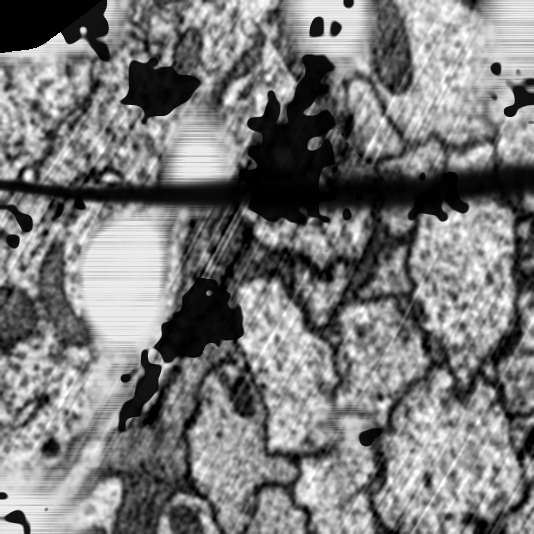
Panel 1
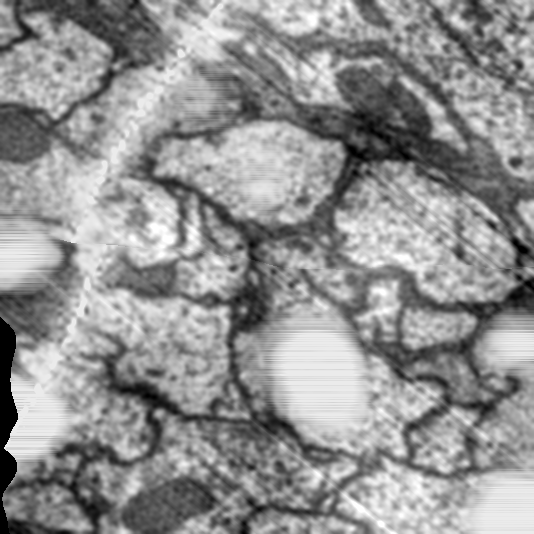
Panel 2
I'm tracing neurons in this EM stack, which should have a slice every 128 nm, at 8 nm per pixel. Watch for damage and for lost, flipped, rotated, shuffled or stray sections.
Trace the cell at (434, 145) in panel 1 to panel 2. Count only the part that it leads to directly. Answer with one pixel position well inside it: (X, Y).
(455, 372)

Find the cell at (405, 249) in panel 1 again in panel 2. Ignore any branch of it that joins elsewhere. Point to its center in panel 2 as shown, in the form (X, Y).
(285, 303)

